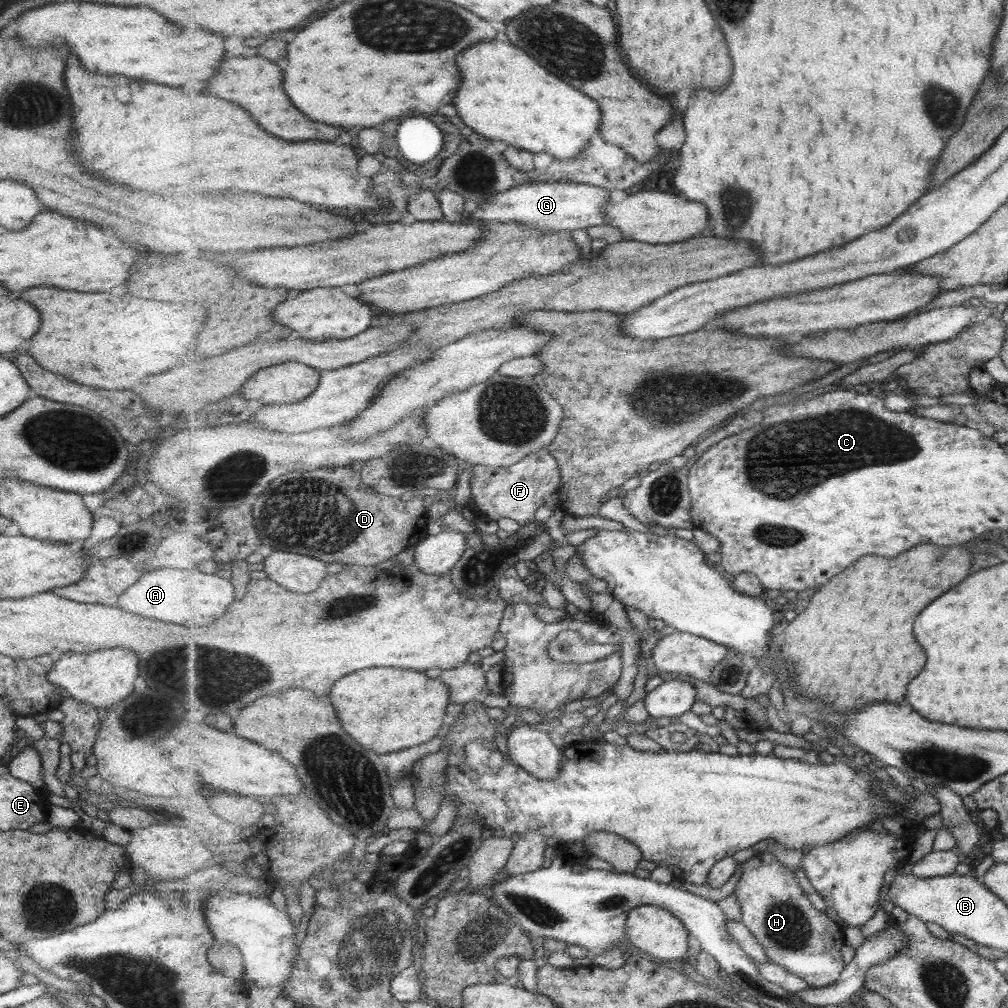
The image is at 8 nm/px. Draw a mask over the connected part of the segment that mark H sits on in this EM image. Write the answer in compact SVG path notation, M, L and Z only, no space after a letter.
M771 849L758 852L743 864L738 866L743 871L743 876L734 892L742 912L742 923L760 940L764 946L769 961L786 968L792 974L803 978L811 987L831 986L839 980L845 962L841 950L845 946L844 928L836 922L835 916L830 912L817 910L807 898L807 893L801 888L795 871L779 862Z

